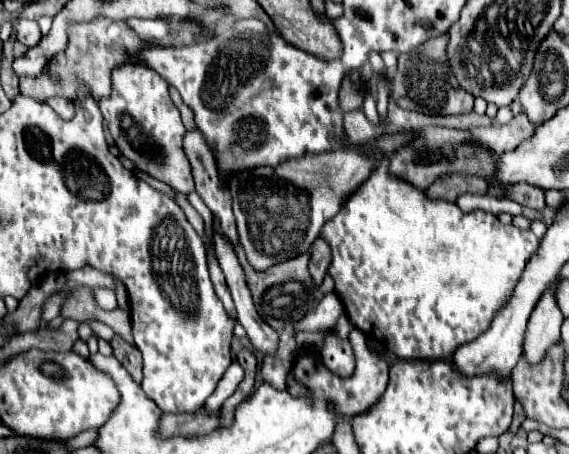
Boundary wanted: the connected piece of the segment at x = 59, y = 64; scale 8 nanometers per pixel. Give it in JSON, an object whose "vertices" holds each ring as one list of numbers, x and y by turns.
{"vertices":[[95,17,93,21,87,23,73,23,67,31,67,47,51,59,51,71,57,73,61,81,53,83,47,77,21,79,19,89,23,95,33,97,37,101,45,101,49,97,65,97,73,101,79,83,87,83,91,95,95,95,95,101,99,101,107,97,107,93,111,93,111,71,129,61,127,53,137,53,143,47,147,45,123,21]]}

